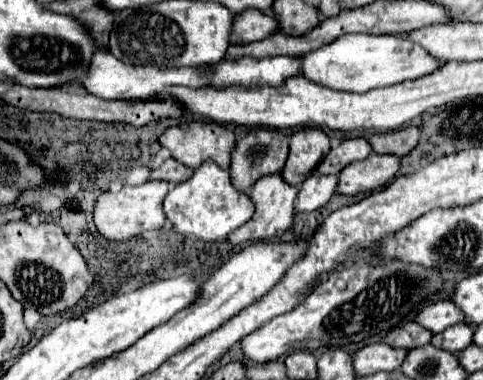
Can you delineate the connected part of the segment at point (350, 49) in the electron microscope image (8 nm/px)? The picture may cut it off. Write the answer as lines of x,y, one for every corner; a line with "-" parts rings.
343,35
331,45
315,49
315,53
303,53
301,77
317,81
317,85
327,85
329,89
365,93
375,87
387,87
429,75
435,67
439,67
439,61
435,61
423,47
399,39
397,35

